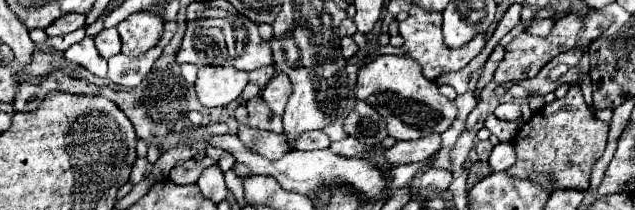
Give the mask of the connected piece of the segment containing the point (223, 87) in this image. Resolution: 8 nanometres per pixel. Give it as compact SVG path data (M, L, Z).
M199 67L199 77L195 91L205 105L227 105L235 101L245 85L249 83L249 73L237 71L235 67Z

